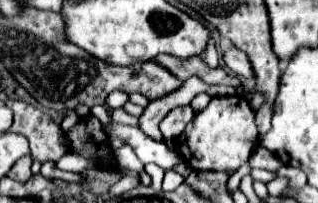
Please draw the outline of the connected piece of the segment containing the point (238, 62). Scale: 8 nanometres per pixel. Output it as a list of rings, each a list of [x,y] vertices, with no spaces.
[[[237,51],[237,57],[223,57],[223,61],[225,61],[225,65],[227,65],[235,75],[239,75],[239,77],[249,79],[249,77],[255,75],[255,73],[253,73],[253,67],[251,67],[251,63],[249,63],[249,59],[247,59],[247,55],[241,53],[241,51]]]

